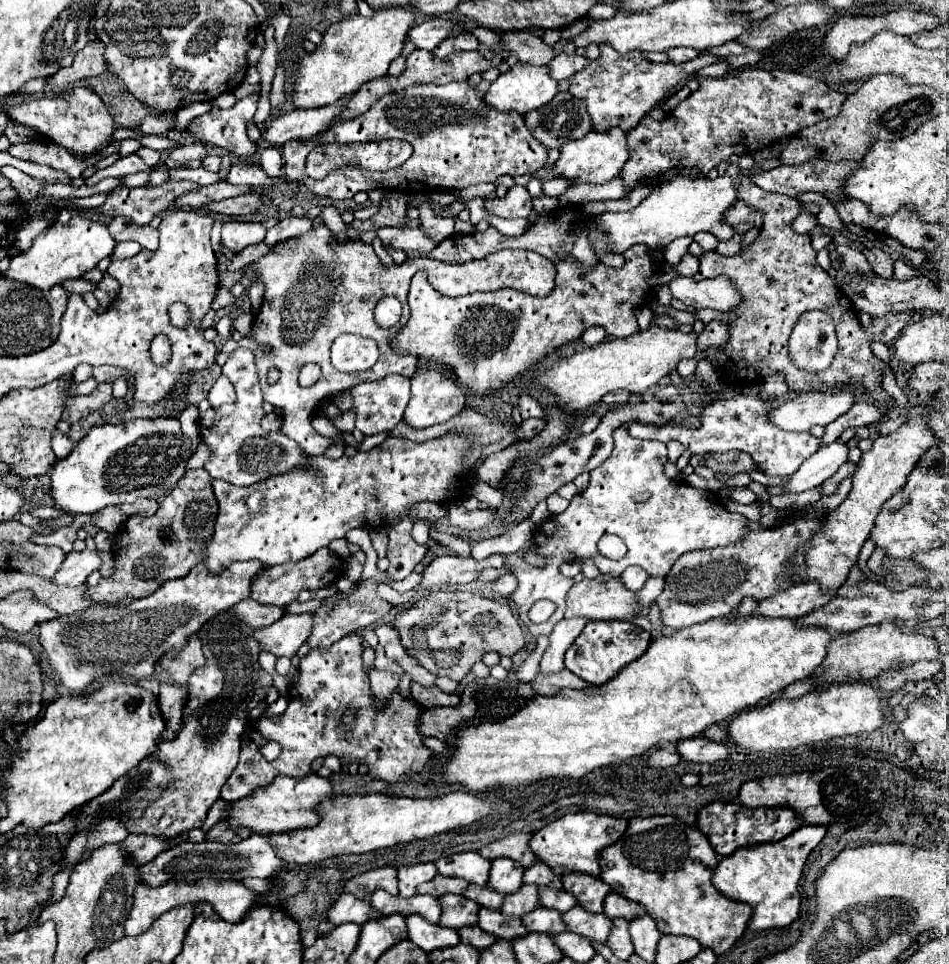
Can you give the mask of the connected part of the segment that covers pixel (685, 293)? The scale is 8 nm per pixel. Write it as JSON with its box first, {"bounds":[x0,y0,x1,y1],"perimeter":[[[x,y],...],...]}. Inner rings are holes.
{"bounds":[668,275,744,311],"perimeter":[[[726,275],[704,281],[694,281],[692,277],[678,277],[670,281],[668,287],[672,291],[672,297],[686,303],[690,309],[708,307],[716,311],[732,311],[744,299]]]}

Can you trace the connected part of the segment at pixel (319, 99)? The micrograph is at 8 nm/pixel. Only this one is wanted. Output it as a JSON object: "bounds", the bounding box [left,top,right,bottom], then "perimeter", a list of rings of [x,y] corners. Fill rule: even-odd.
{"bounds":[292,7,416,109],"perimeter":[[[390,7],[376,9],[372,17],[362,17],[360,13],[348,15],[332,23],[322,35],[322,45],[314,53],[300,57],[298,71],[294,79],[292,101],[298,109],[322,107],[338,101],[344,95],[352,95],[364,83],[374,77],[388,73],[388,65],[402,53],[408,31],[412,29],[416,15],[410,7]]]}

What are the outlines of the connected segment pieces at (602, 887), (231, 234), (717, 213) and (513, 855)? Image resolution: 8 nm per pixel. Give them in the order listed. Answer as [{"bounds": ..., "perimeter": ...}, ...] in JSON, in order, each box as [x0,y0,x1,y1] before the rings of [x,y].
[{"bounds":[562,873,612,913],"perimeter":[[[564,873],[562,883],[564,889],[578,899],[578,905],[592,913],[602,913],[604,897],[612,891],[602,879],[586,873]]]},{"bounds":[222,221,266,253],"perimeter":[[[228,221],[222,225],[222,243],[234,253],[252,243],[260,243],[266,235],[264,223],[252,221]]]},{"bounds":[594,173,738,253],"perimeter":[[[726,173],[718,175],[716,179],[672,177],[654,187],[650,197],[646,197],[638,207],[624,213],[602,213],[594,219],[594,225],[610,237],[610,249],[616,253],[624,253],[634,243],[644,243],[650,249],[664,249],[676,237],[696,235],[700,231],[708,231],[716,239],[730,239],[734,231],[722,219],[736,201],[738,187],[734,185],[734,179]]]},{"bounds":[480,833,536,867],"perimeter":[[[512,833],[504,839],[498,839],[486,847],[480,849],[480,853],[484,857],[488,857],[490,861],[496,857],[510,857],[514,861],[518,861],[522,867],[530,867],[536,861],[536,855],[530,851],[530,833]]]}]

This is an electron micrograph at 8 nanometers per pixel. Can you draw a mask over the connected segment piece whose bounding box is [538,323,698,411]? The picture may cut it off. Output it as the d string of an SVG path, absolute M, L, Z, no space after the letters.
M652 323L646 331L638 331L624 339L604 339L570 359L560 359L548 371L538 373L538 379L542 385L550 387L568 409L580 411L598 403L602 395L614 389L626 389L630 393L648 391L660 379L668 377L682 359L694 357L696 339L698 335L694 331L684 333Z

